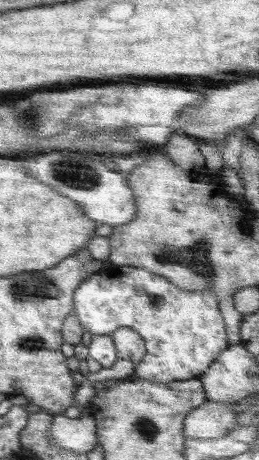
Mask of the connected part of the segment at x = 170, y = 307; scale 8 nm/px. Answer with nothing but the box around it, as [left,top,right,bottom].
[75,265,227,383]

